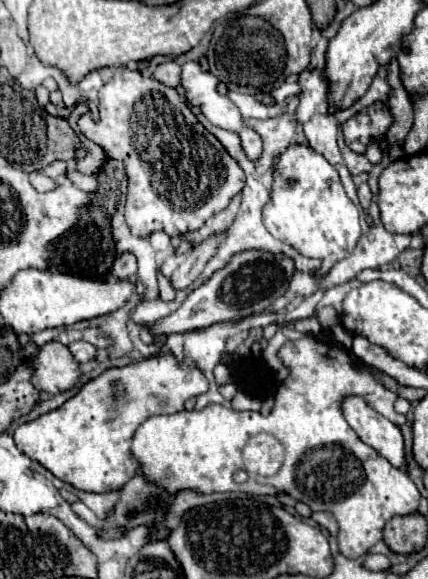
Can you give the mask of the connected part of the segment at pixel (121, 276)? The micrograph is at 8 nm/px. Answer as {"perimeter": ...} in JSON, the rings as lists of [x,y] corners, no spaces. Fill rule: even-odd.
{"perimeter":[[[120,254],[114,260],[112,276],[116,280],[126,280],[126,278],[132,278],[134,274],[136,274],[136,258],[134,258],[134,254]]]}

